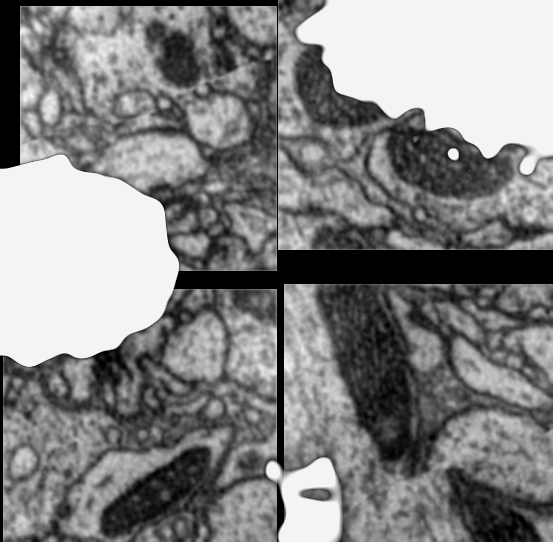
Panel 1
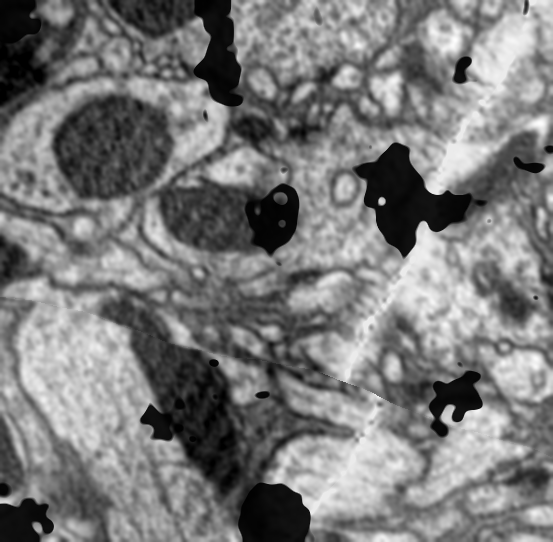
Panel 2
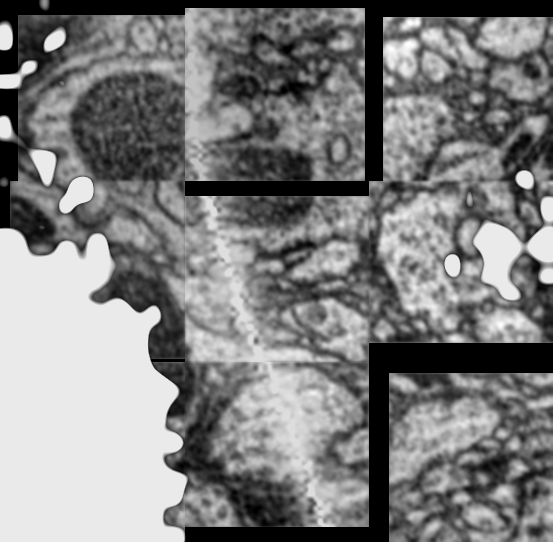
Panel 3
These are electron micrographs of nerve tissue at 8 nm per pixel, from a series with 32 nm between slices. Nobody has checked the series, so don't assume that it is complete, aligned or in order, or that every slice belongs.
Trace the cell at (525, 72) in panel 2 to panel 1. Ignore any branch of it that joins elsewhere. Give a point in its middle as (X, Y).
(215, 410)

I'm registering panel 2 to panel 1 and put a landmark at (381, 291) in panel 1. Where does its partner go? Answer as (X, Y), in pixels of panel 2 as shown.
(160, 320)

